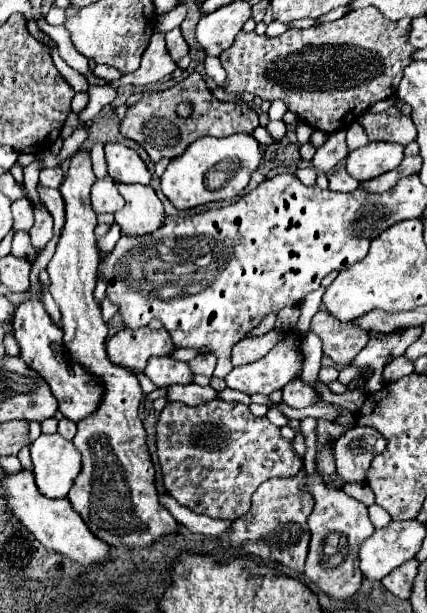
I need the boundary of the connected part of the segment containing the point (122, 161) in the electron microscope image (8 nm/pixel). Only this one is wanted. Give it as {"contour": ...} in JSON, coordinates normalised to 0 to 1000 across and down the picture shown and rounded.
{"contour":[[[253,232],[244,245],[258,290],[290,300],[351,300],[356,284],[309,241],[295,241],[281,232]]]}

